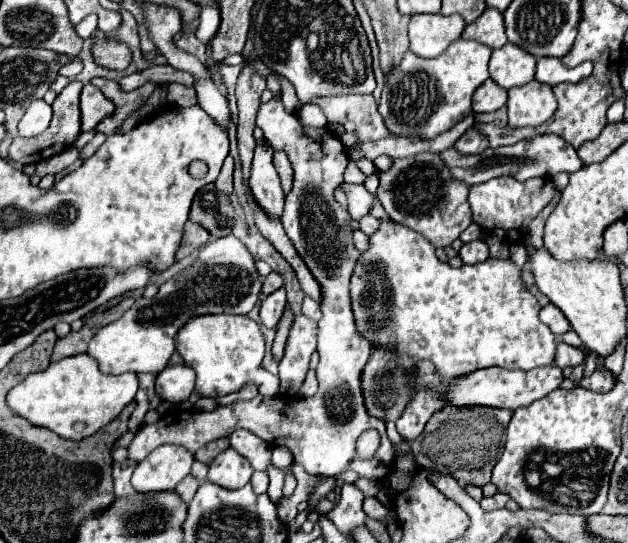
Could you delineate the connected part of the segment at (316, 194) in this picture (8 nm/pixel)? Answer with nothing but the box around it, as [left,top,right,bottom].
[129,98,393,478]

